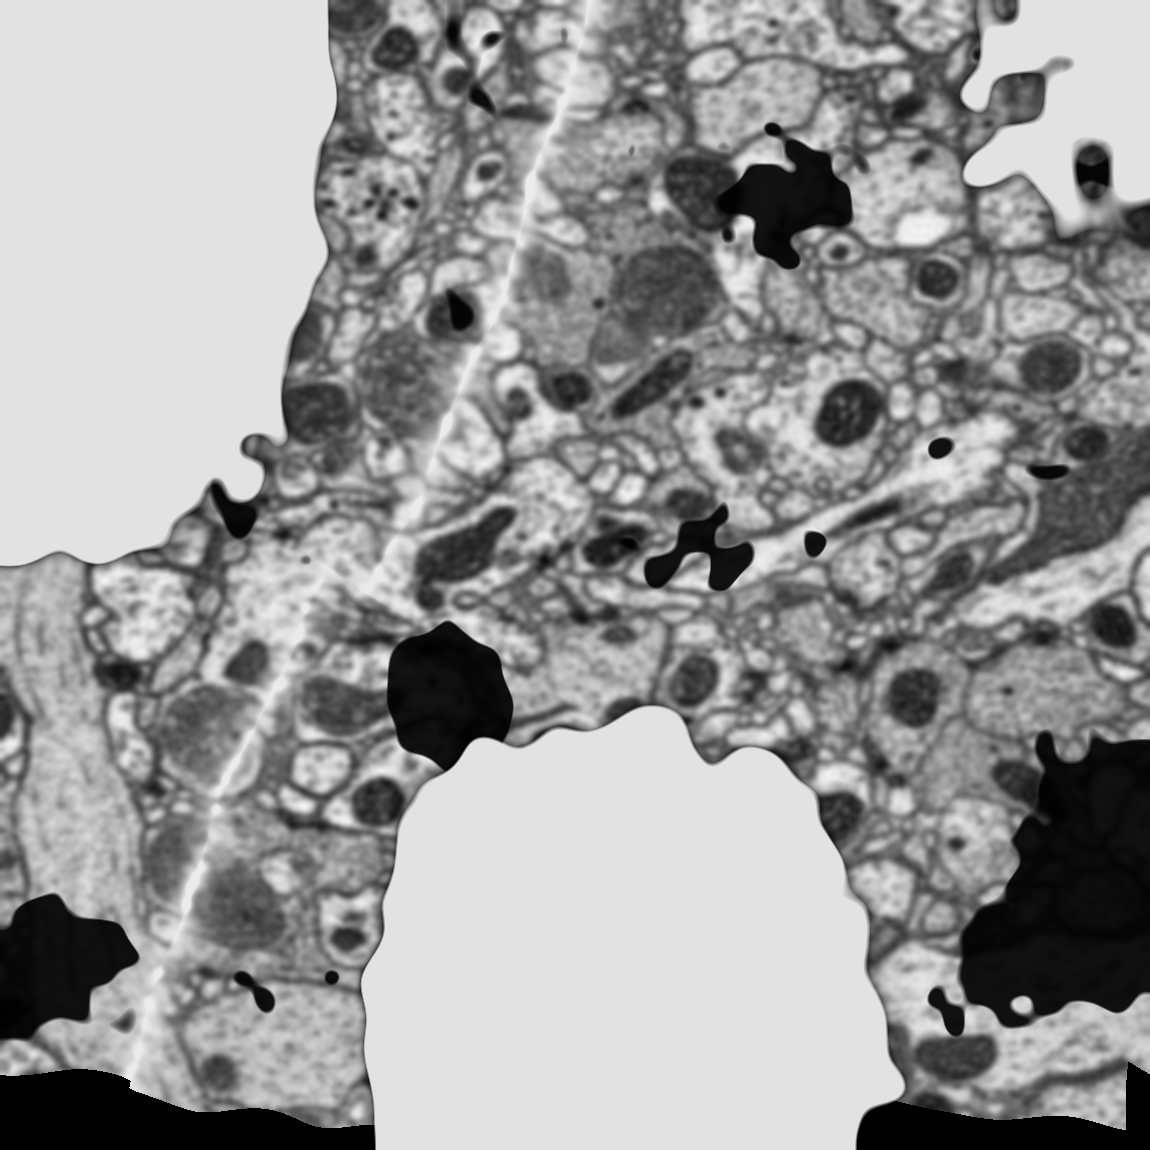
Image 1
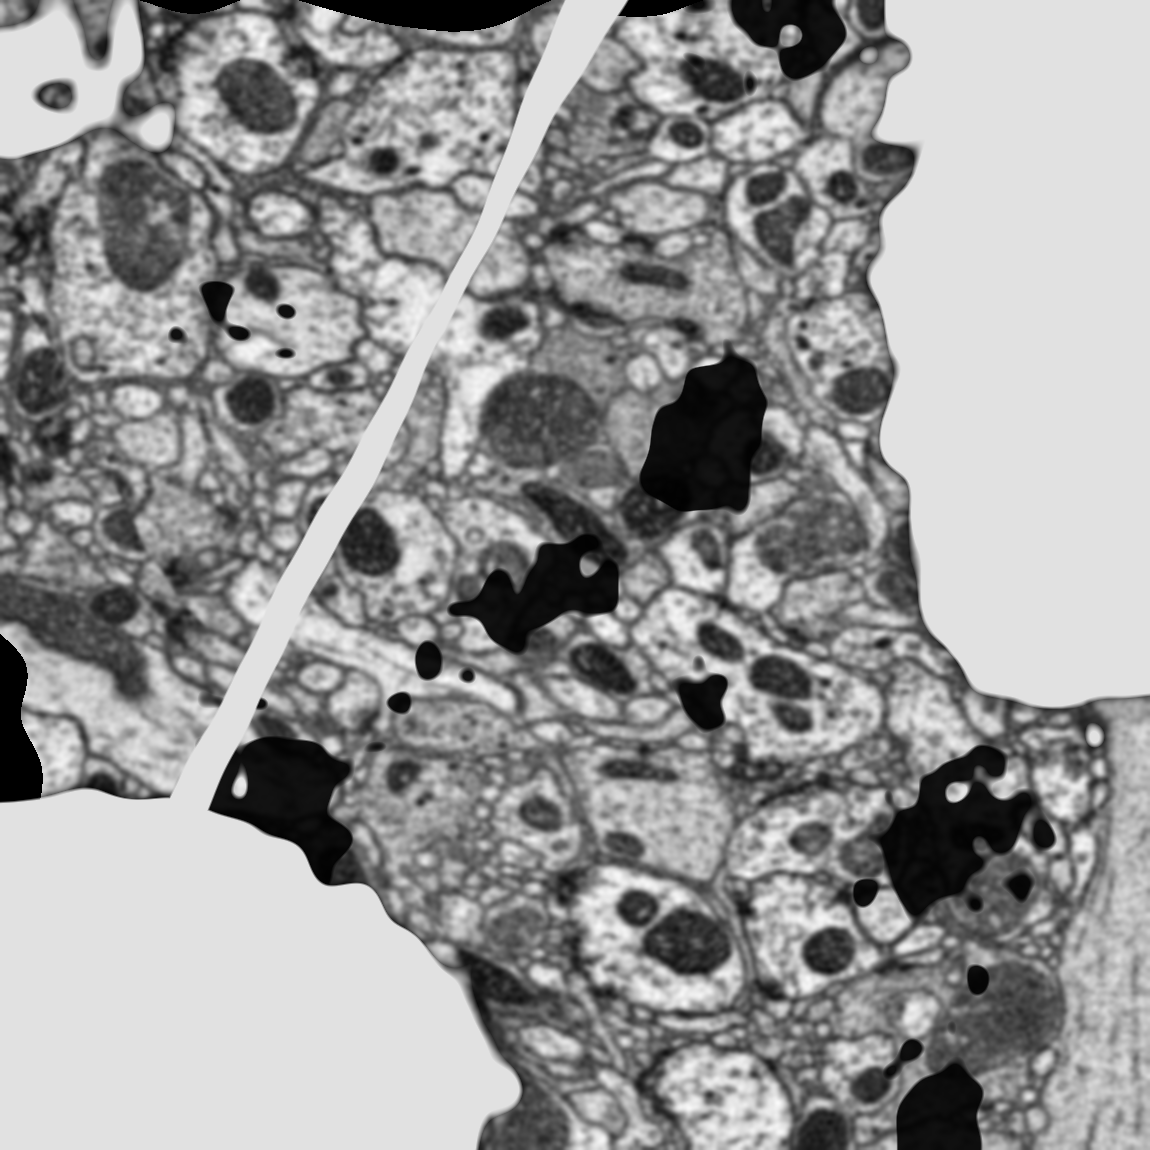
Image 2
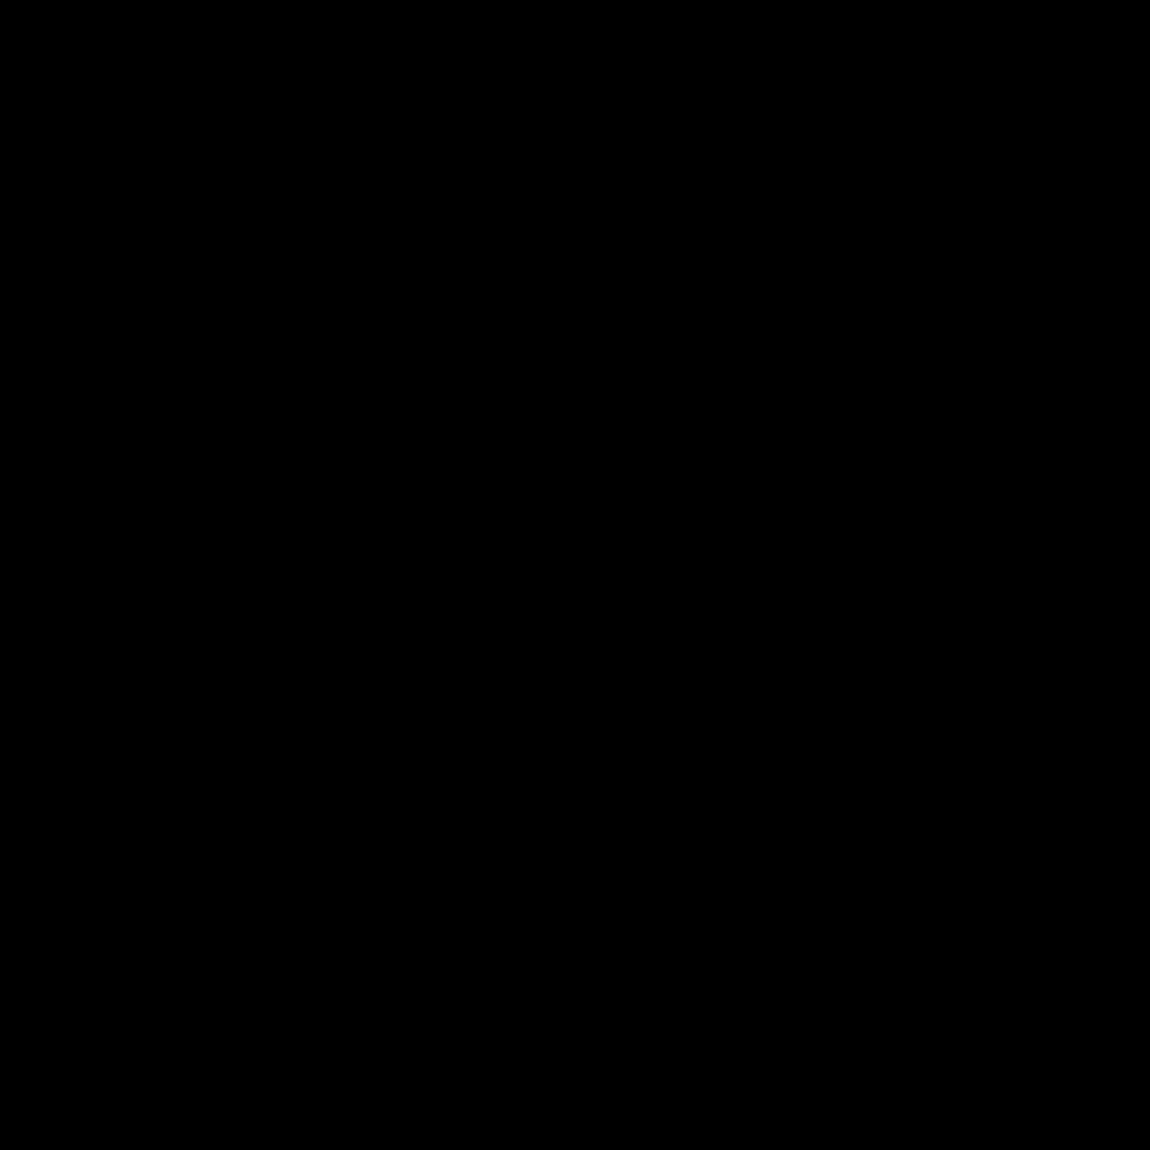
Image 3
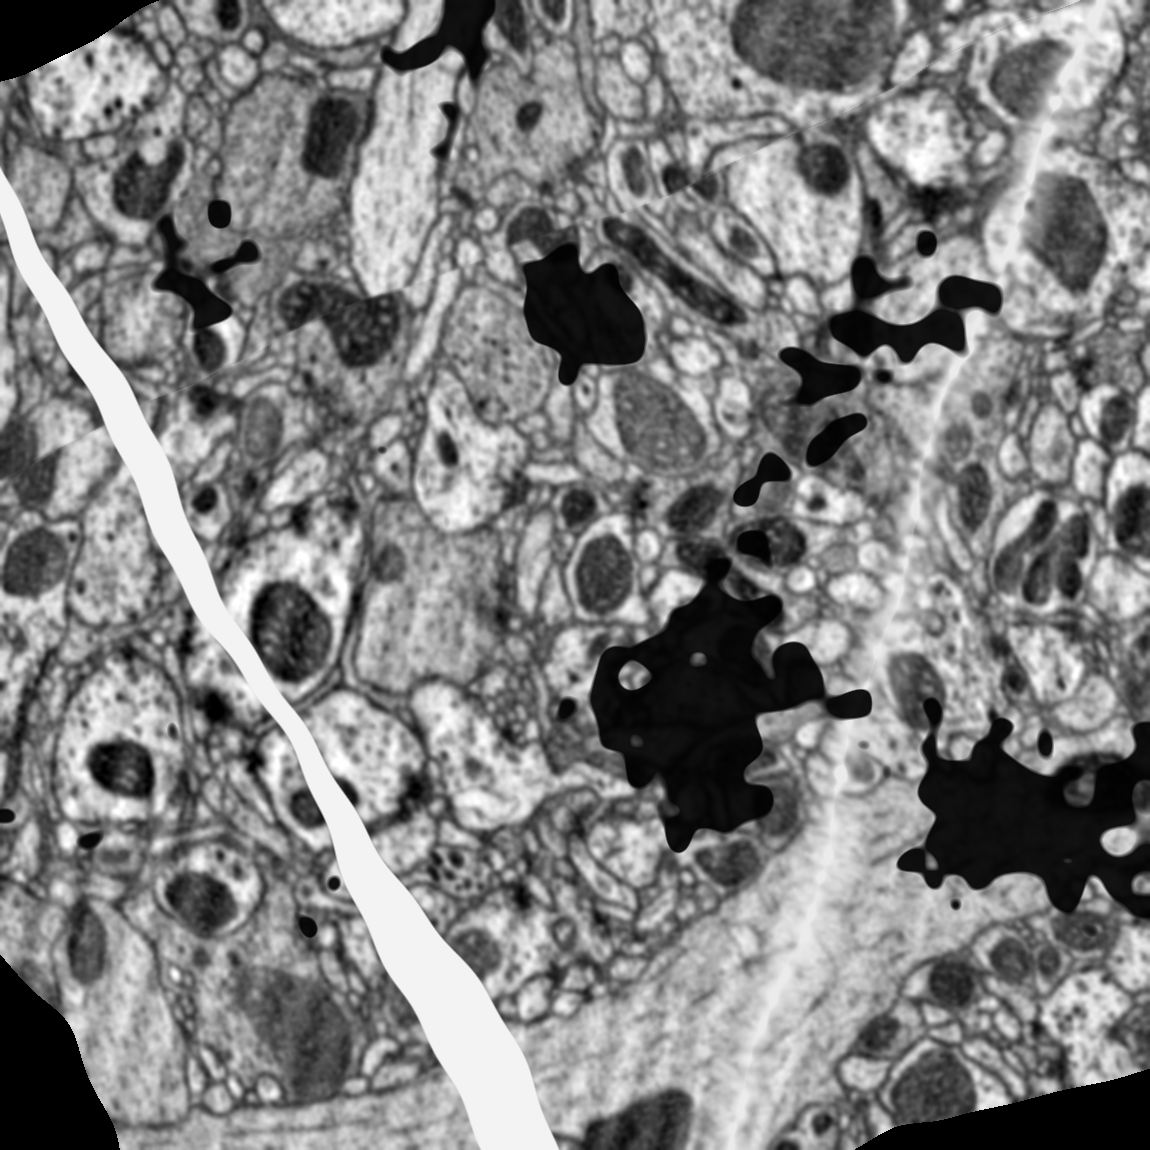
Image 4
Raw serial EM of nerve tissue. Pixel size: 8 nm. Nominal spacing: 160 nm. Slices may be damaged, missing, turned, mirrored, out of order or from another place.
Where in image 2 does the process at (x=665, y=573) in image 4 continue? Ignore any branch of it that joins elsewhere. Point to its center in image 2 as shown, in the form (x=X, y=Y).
(x=697, y=556)

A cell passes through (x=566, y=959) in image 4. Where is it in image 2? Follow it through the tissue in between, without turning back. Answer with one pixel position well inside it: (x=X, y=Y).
(x=994, y=874)

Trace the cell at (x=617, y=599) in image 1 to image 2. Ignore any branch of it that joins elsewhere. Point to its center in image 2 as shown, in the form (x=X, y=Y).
(x=643, y=711)

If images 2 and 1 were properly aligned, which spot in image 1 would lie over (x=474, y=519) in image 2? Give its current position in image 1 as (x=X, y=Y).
(x=741, y=389)

